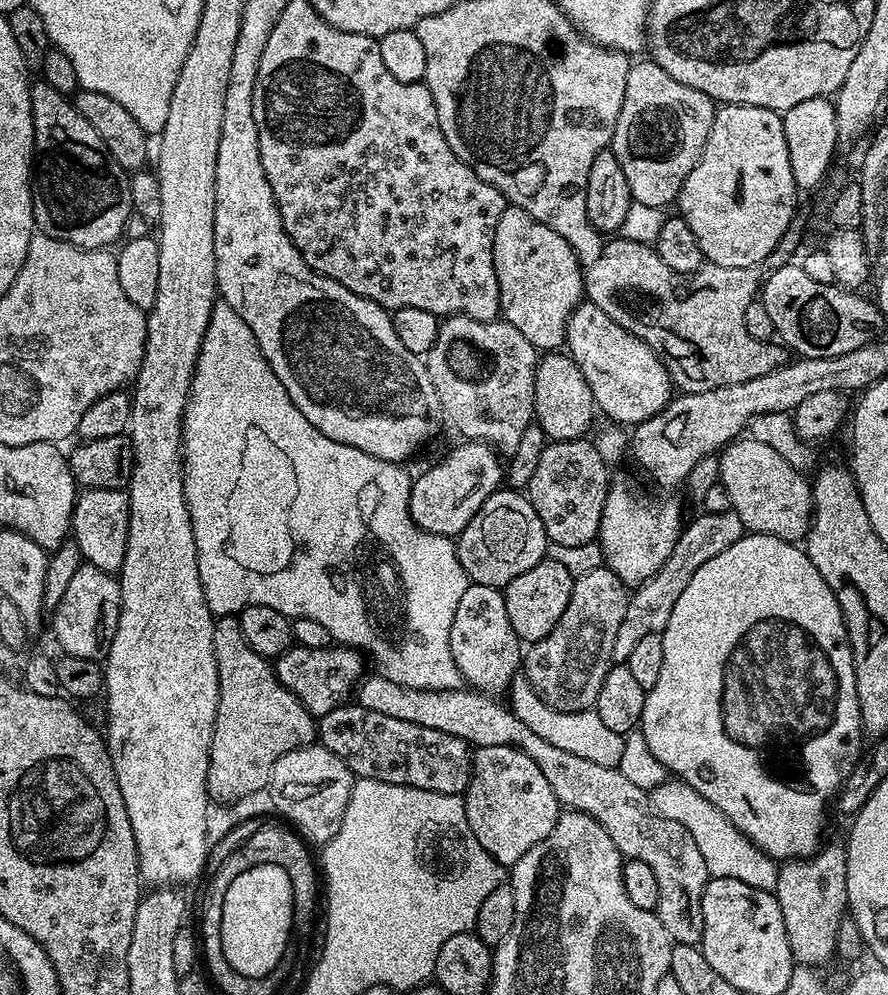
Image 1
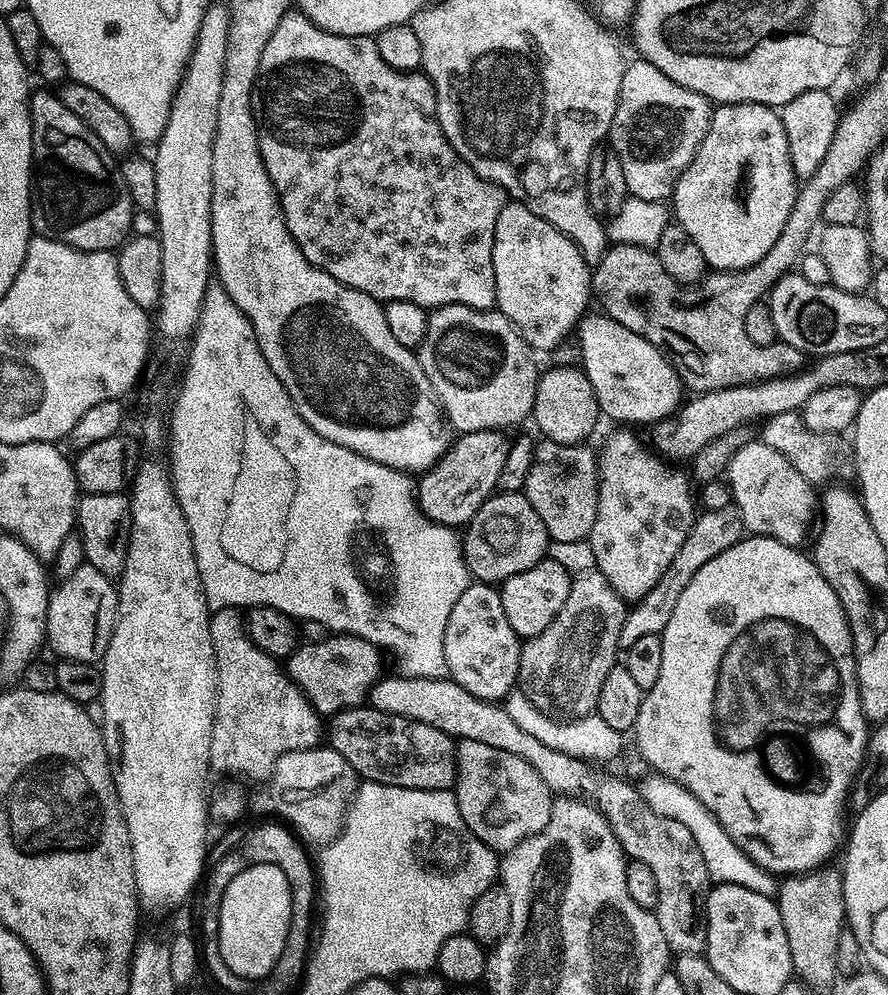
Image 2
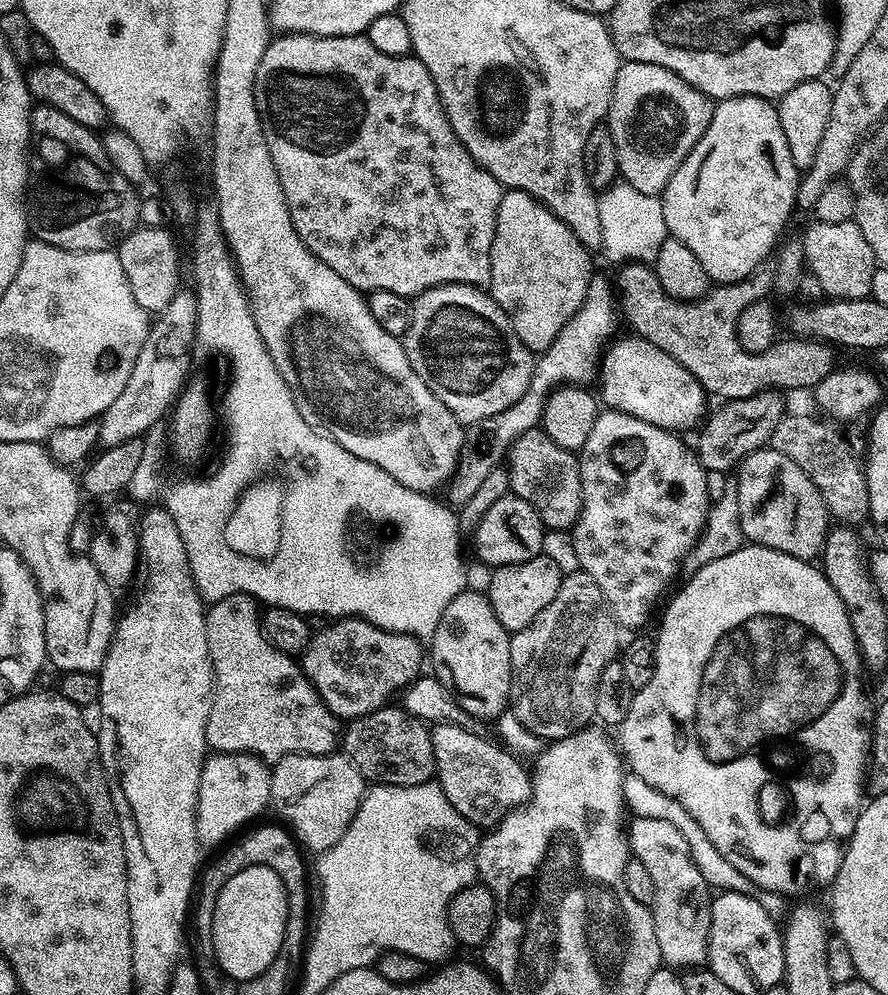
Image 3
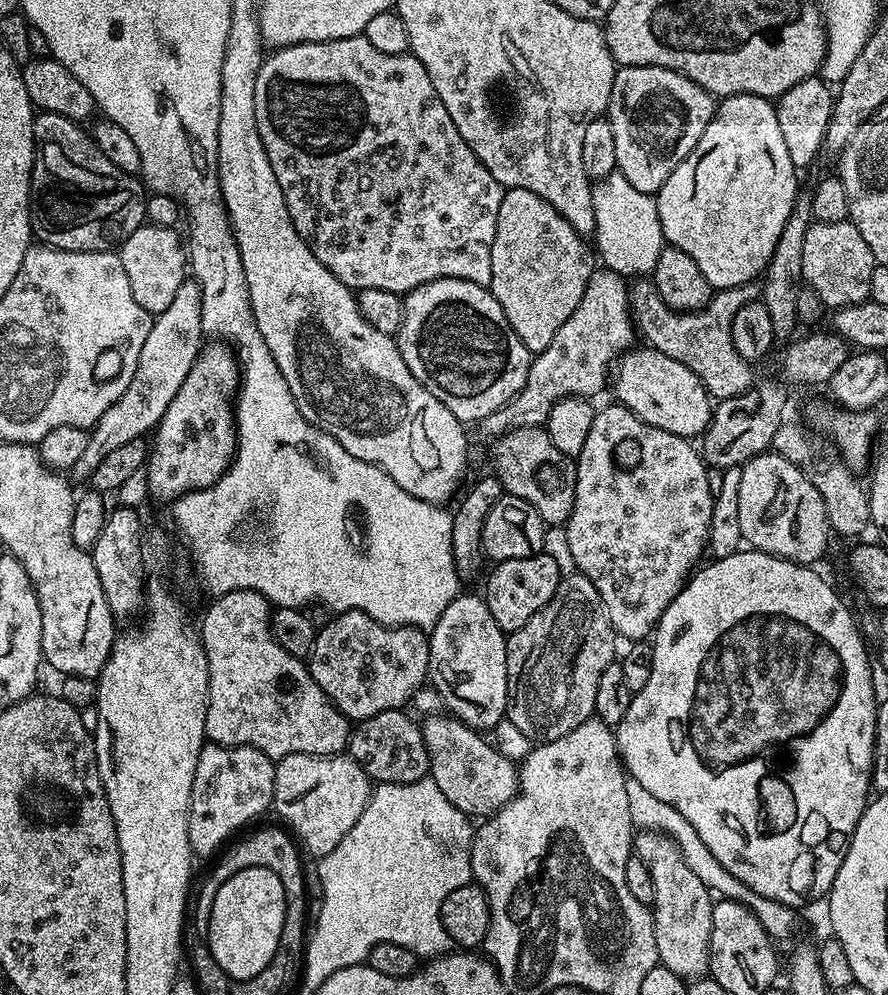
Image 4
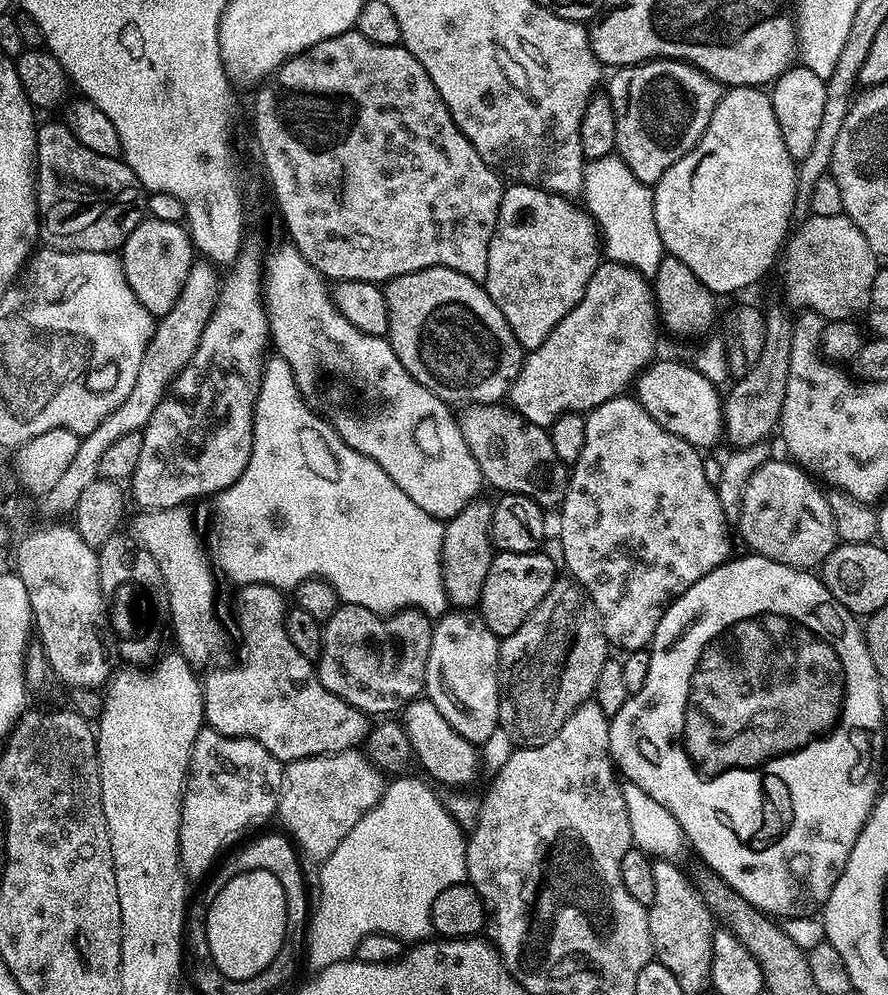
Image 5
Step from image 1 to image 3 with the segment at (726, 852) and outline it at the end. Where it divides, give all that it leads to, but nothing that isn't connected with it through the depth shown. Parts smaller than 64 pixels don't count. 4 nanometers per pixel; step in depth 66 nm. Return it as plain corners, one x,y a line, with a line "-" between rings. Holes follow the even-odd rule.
628,774
624,777
624,803
627,809
635,816
644,818
662,818
662,822
670,822
674,826
678,826
678,830
682,830
682,836
686,838
686,842
692,851
694,862
698,866
698,870
702,870
702,878
706,878
709,889
723,890
726,892
737,892
738,894
746,894
750,898
761,902
769,899
770,893
765,888
760,888
746,878
746,874
742,874
742,870
732,866
718,852
714,842
710,840
704,833
702,826
698,824
687,810
682,807
674,798
663,793
662,790
655,788
642,778

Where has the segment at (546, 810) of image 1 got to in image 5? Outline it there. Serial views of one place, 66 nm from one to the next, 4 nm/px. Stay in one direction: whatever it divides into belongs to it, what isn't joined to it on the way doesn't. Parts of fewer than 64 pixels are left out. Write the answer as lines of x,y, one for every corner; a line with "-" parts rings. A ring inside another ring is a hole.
426,698
412,700
402,710
402,723
410,738
415,759
433,776
431,779
437,785
475,782
476,771
482,768
482,756
477,745
458,734
458,730
454,730
454,726
450,726
450,722
446,722
446,718
438,714
438,706
434,706
434,702

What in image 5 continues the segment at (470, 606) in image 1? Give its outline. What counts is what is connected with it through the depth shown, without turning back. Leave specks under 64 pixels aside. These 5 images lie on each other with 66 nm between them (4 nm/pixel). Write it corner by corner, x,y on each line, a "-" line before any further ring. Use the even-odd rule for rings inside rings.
449,610
435,621
430,642
430,658
426,662
426,678
424,692
426,699
438,706
438,714
458,730
471,744
480,746
494,730
501,727
500,697
502,685
500,683
500,641
486,626
484,619
472,610

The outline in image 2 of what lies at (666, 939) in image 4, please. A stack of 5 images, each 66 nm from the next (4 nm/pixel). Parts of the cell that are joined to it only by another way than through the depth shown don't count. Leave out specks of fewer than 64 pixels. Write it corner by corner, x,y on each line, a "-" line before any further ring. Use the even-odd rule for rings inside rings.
604,780
597,786
594,798
600,812
610,822
625,857
646,862
646,866
654,870
654,878
658,882
658,906
654,911
658,918
658,926
662,926
662,934
666,934
669,949
676,954
703,953
708,942
708,918
704,915
704,905
708,902
710,881
706,862
702,862
702,850
698,850
698,842
694,842
690,830
686,830
682,822
674,822
674,818
662,818
662,814
654,814
654,810
646,806
635,783
627,784
624,780

